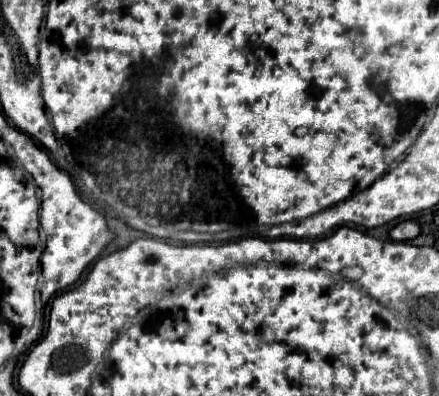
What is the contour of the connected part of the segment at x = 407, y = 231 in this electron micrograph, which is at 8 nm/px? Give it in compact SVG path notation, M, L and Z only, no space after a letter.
M402 220L400 224L396 224L392 230L390 230L390 238L392 240L398 240L398 242L404 242L404 240L412 240L420 234L420 224L414 222L414 220Z

